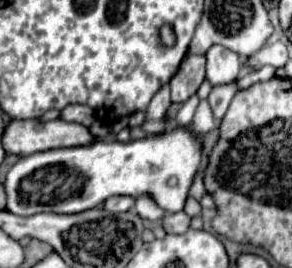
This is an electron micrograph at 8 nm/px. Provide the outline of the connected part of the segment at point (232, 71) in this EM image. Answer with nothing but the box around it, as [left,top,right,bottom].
[207,47,241,85]

